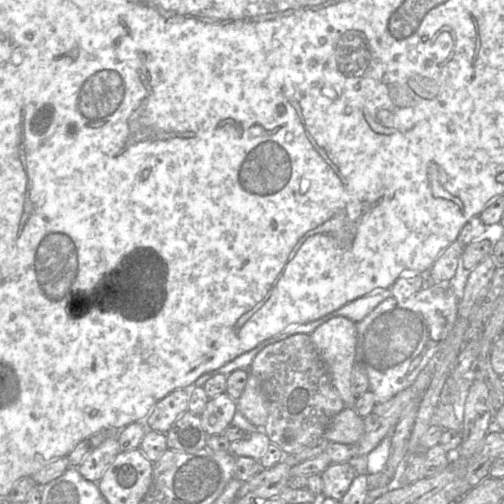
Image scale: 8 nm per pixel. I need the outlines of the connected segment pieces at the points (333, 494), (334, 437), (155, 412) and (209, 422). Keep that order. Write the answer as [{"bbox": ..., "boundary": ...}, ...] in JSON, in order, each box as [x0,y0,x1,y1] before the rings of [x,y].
[{"bbox":[321,462,356,501],"boundary":[[[349,462],[332,463],[321,474],[323,481],[321,498],[341,501],[356,476],[356,470]]]},{"bbox":[323,407,364,445],"boundary":[[[345,407],[335,416],[323,437],[330,442],[356,445],[363,436],[364,429],[364,419],[354,407]]]},{"bbox":[147,389,190,433],"boundary":[[[176,389],[159,400],[147,415],[151,430],[167,433],[176,420],[188,410],[190,391]]]},{"bbox":[200,392,237,436],"boundary":[[[227,392],[211,398],[200,415],[202,426],[208,436],[222,434],[231,425],[237,410],[237,401]]]}]

